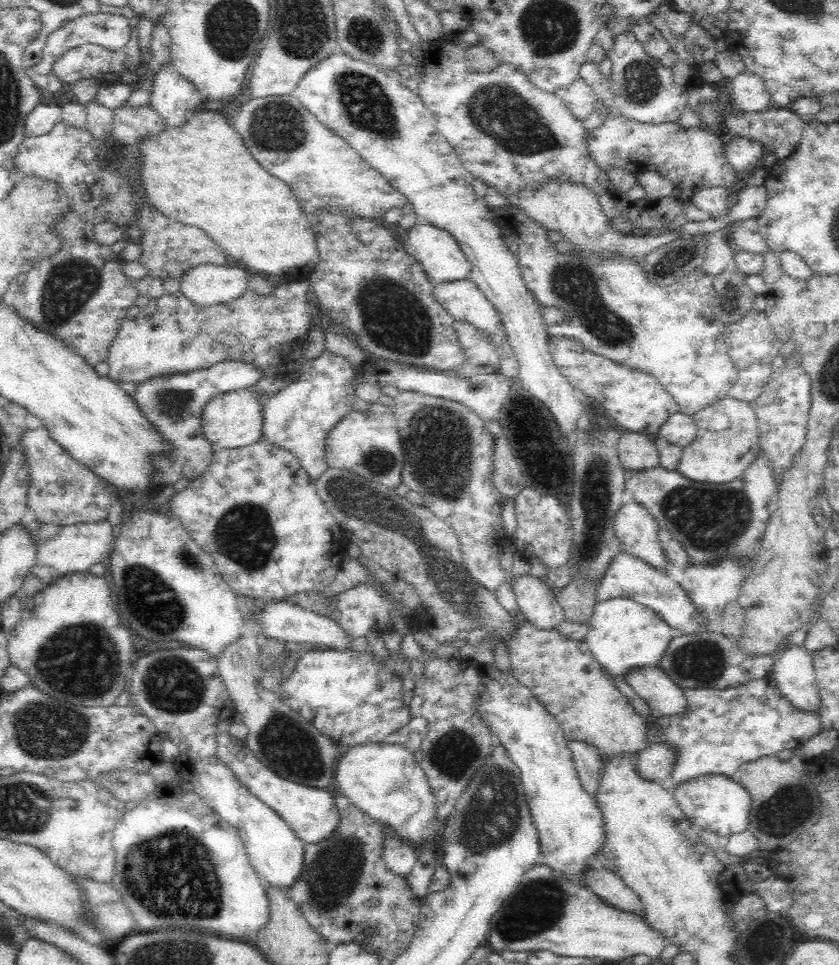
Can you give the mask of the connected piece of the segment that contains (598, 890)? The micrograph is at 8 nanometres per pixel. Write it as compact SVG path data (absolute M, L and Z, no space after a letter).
M594 867L586 876L584 886L610 907L622 912L640 915L644 919L646 911L644 911L642 902L612 871Z

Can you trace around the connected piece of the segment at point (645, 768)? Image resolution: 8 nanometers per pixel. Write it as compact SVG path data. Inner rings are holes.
M650 743L635 758L636 770L647 781L660 782L667 779L674 766L674 749L666 743Z

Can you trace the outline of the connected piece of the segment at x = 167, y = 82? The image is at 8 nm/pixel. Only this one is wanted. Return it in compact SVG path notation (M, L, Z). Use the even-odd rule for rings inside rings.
M171 60L155 72L149 105L163 118L165 125L180 126L186 122L201 100L196 87L178 74Z

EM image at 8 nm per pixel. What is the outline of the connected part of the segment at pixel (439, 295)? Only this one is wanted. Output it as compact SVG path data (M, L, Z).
M469 278L454 282L442 281L432 286L432 294L434 299L446 309L446 312L455 321L470 322L470 324L485 330L493 338L493 343L497 346L498 352L501 355L499 372L516 382L516 377L519 375L519 367L512 355L511 349L506 344L505 331L502 331L503 325L501 324L499 312L491 301L485 297L485 294L478 288L478 285L474 284Z

